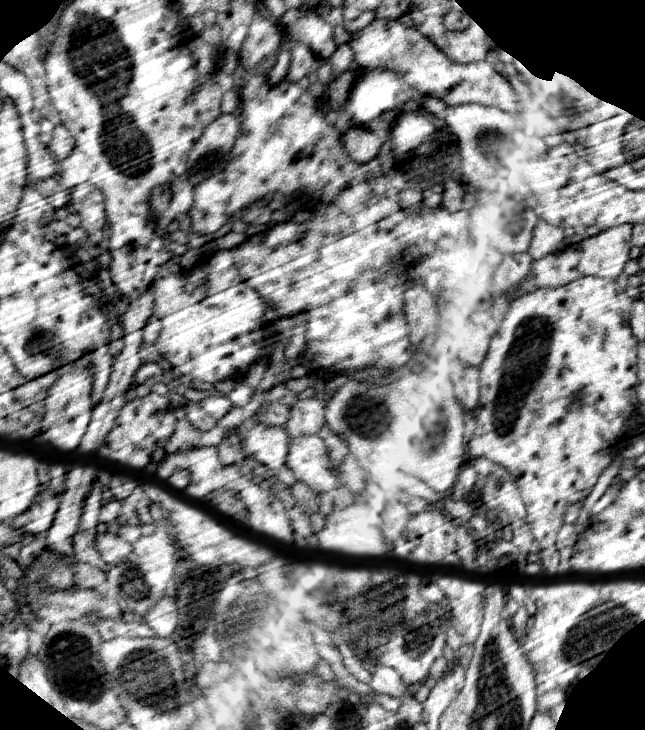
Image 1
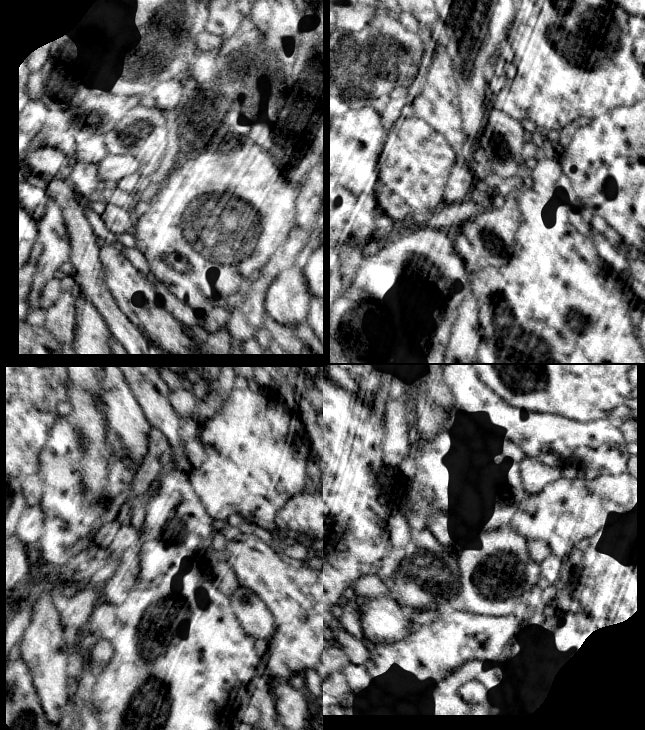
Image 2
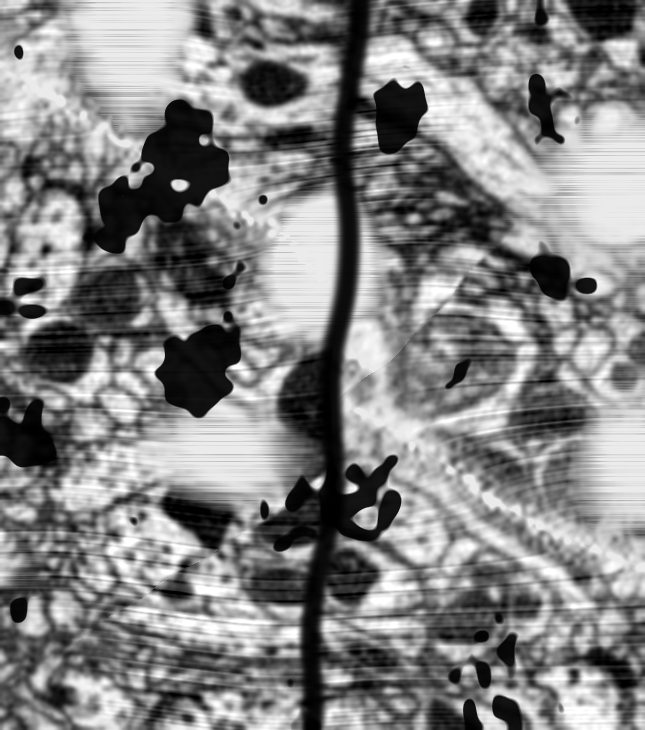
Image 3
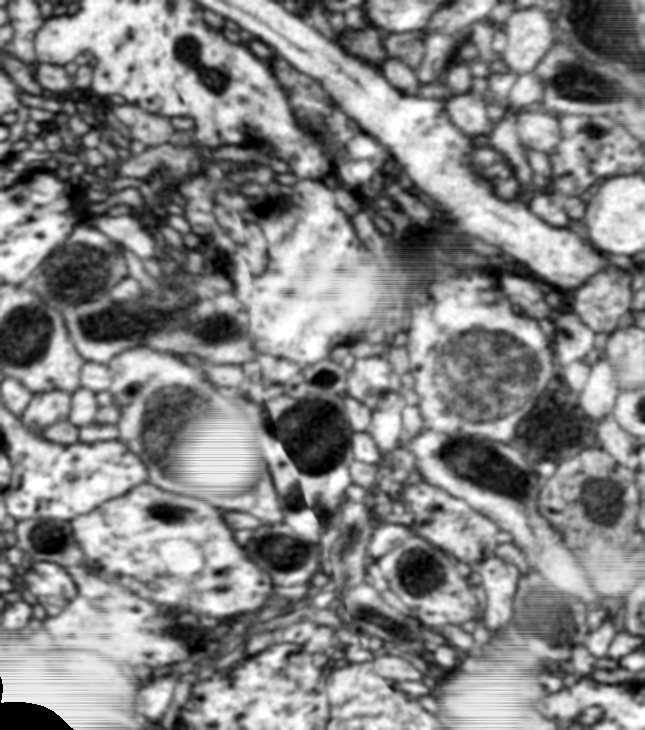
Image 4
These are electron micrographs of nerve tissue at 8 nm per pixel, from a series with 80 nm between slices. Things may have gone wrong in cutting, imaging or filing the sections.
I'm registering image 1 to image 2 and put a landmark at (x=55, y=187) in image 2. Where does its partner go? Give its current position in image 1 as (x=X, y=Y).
(x=62, y=532)

